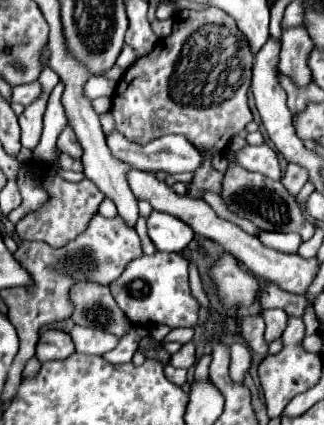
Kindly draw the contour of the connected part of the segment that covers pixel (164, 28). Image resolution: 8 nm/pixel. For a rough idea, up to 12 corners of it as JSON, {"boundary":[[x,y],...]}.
{"boundary":[[155,19],[152,30],[159,38],[172,32],[174,20]]}

